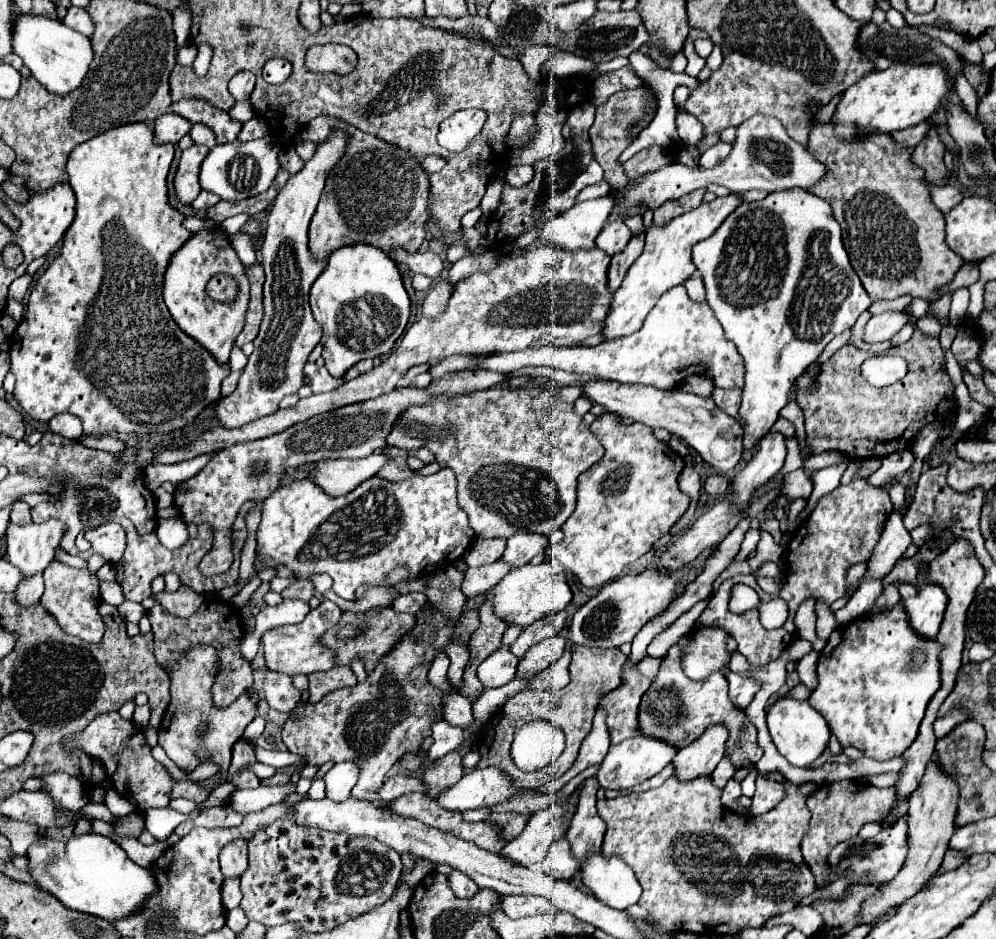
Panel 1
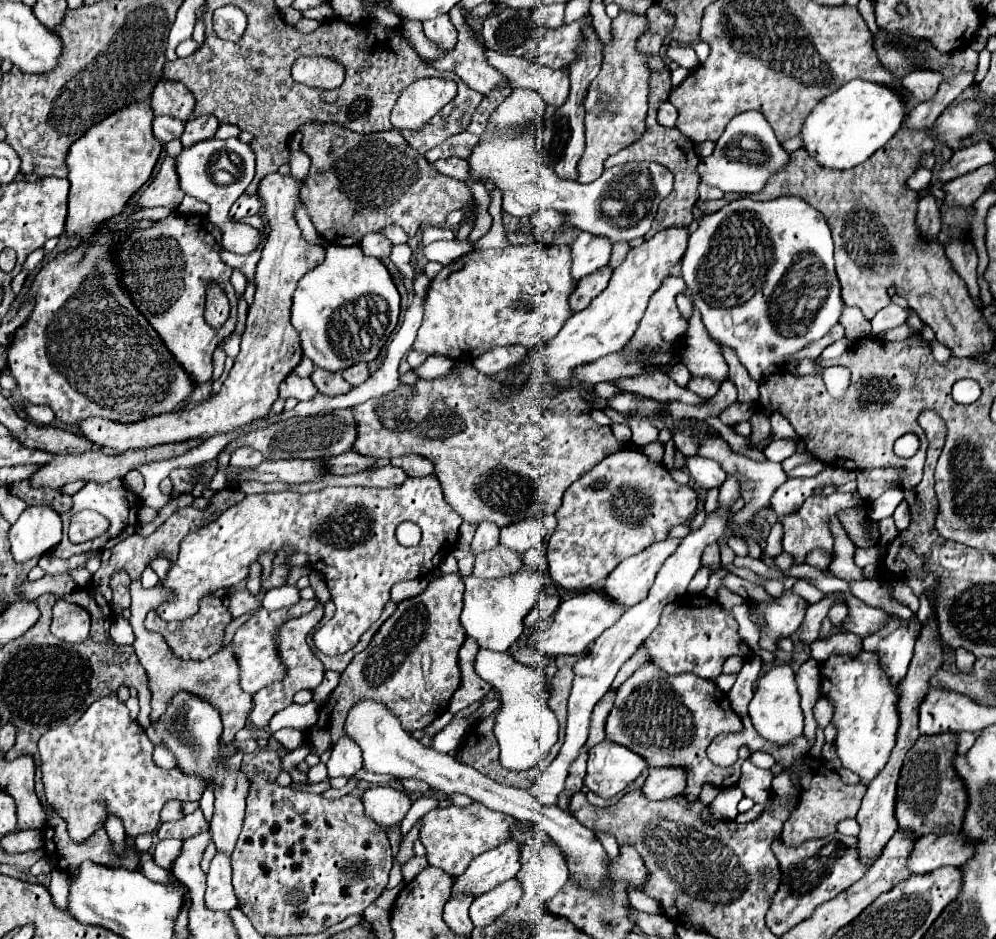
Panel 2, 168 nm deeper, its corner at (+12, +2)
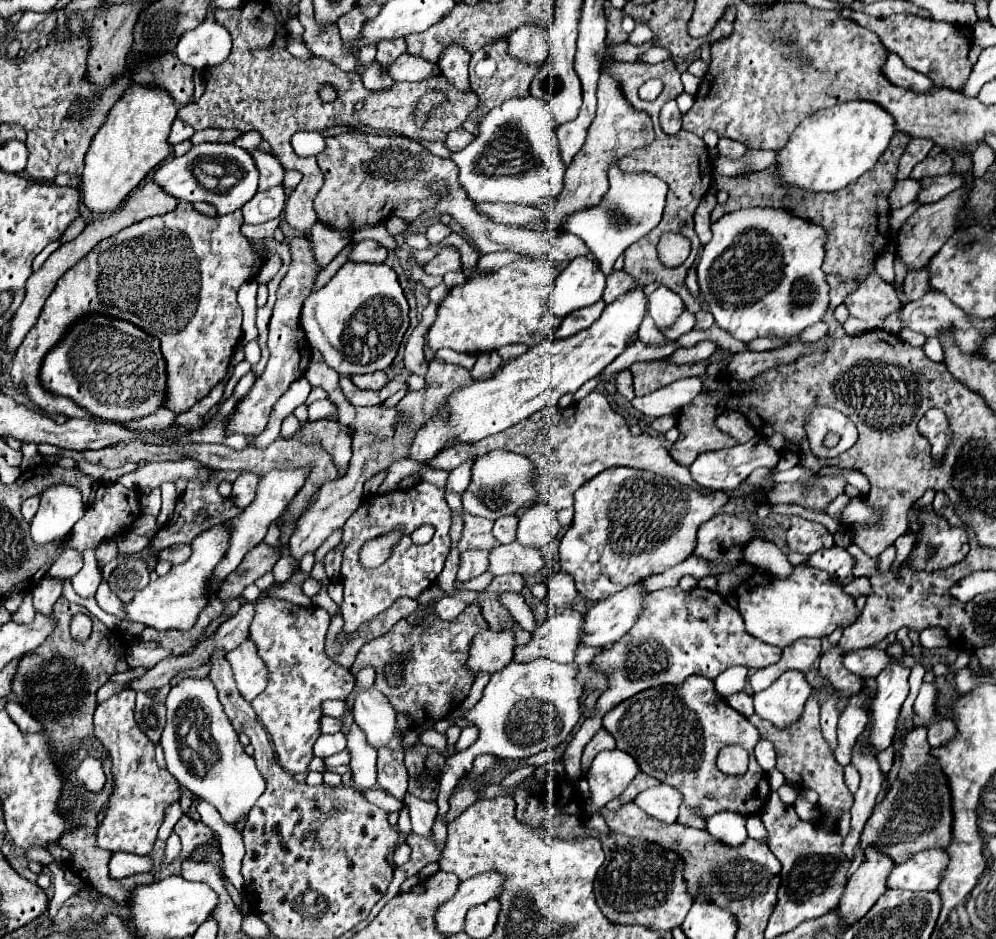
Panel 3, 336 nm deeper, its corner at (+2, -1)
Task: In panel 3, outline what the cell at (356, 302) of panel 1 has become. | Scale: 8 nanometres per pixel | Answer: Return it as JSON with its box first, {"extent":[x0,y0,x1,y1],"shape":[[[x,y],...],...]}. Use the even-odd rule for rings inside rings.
{"extent":[300,261,408,373],"shape":[[[348,261],[322,289],[306,297],[300,321],[310,345],[322,353],[322,359],[336,373],[374,373],[386,369],[396,357],[400,341],[408,329],[408,303],[394,269],[388,265]],[[380,301],[382,305],[378,305]],[[378,307],[382,307],[382,319],[376,319]],[[348,321],[374,321],[374,349],[352,333]]]}

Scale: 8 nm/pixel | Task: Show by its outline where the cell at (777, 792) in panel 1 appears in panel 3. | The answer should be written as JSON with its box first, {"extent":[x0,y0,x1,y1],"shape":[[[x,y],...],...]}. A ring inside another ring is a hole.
{"extent":[754,739,776,771],"shape":[[[760,739],[760,743],[756,745],[754,753],[756,753],[758,765],[760,765],[764,771],[774,769],[774,765],[776,765],[776,755],[774,755],[774,747],[772,747],[772,743],[770,743],[770,741]]]}

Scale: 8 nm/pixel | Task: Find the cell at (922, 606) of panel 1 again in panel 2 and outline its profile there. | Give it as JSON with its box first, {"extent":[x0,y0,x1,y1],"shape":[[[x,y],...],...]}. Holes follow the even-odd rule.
{"extent":[864,616,920,684],"shape":[[[916,616],[912,622],[888,618],[888,624],[880,632],[864,638],[864,650],[878,656],[878,664],[886,672],[890,684],[898,684],[906,676],[914,652],[916,630],[920,630]]]}

